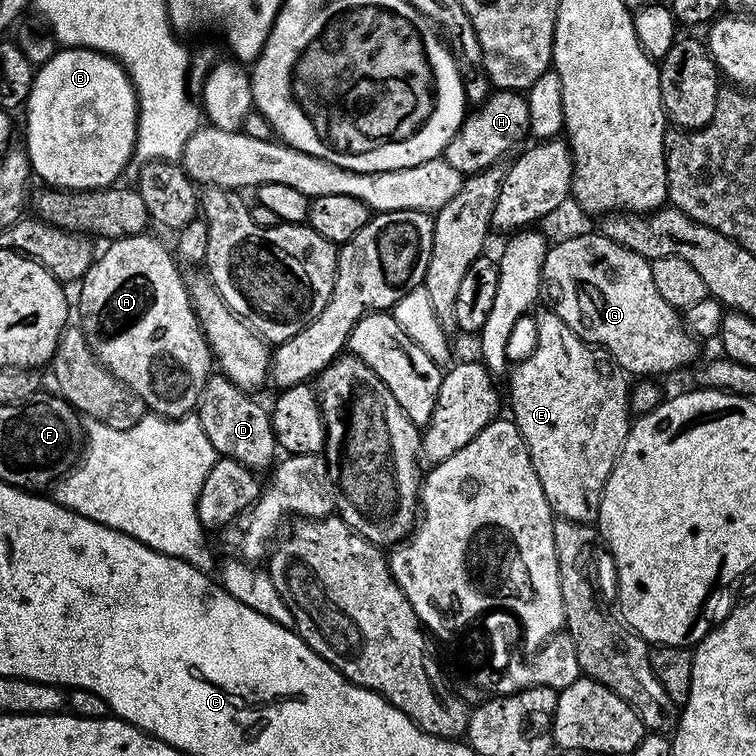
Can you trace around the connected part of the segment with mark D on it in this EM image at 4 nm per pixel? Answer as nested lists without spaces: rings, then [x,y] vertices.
[[[213,374],[208,377],[200,395],[198,419],[202,430],[206,430],[206,438],[210,438],[214,450],[221,457],[236,459],[251,470],[268,470],[277,463],[278,445],[274,438],[269,409],[265,405],[263,408],[256,398],[234,386],[234,382],[230,382],[224,375]]]

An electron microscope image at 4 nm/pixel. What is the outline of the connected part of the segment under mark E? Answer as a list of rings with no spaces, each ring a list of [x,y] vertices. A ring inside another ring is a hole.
[[[551,310],[537,314],[536,345],[516,369],[511,369],[511,376],[512,381],[508,384],[512,391],[510,416],[522,434],[526,455],[534,466],[538,482],[542,482],[542,494],[546,494],[546,502],[561,520],[595,525],[606,478],[616,465],[618,454],[628,436],[629,377],[611,356],[587,344],[578,334],[574,334],[570,326],[566,326],[566,322],[562,322],[559,312]]]

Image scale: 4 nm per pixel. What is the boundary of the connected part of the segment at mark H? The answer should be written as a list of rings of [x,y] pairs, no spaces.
[[[493,91],[465,115],[454,138],[450,138],[450,142],[445,146],[442,159],[464,178],[473,176],[476,172],[493,167],[499,161],[496,159],[506,155],[511,148],[519,149],[525,143],[523,140],[529,139],[529,126],[530,106],[524,92]]]

